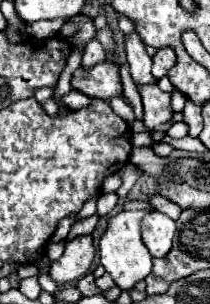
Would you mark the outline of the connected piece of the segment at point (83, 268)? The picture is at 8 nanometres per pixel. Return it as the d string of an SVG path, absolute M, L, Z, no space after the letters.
M77 236L65 244L63 256L51 262L49 276L57 284L73 282L89 272L93 256L95 256L95 248L93 248L91 236Z

